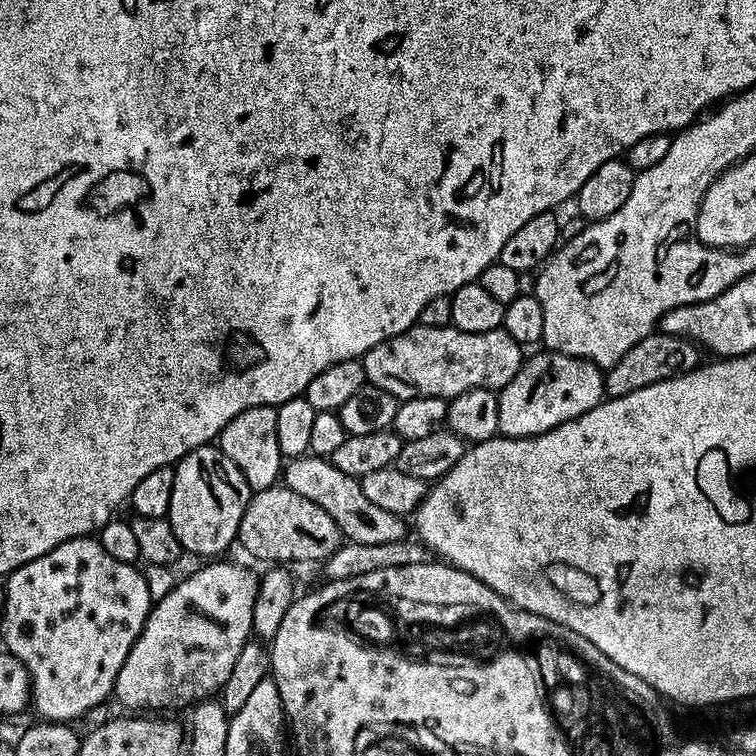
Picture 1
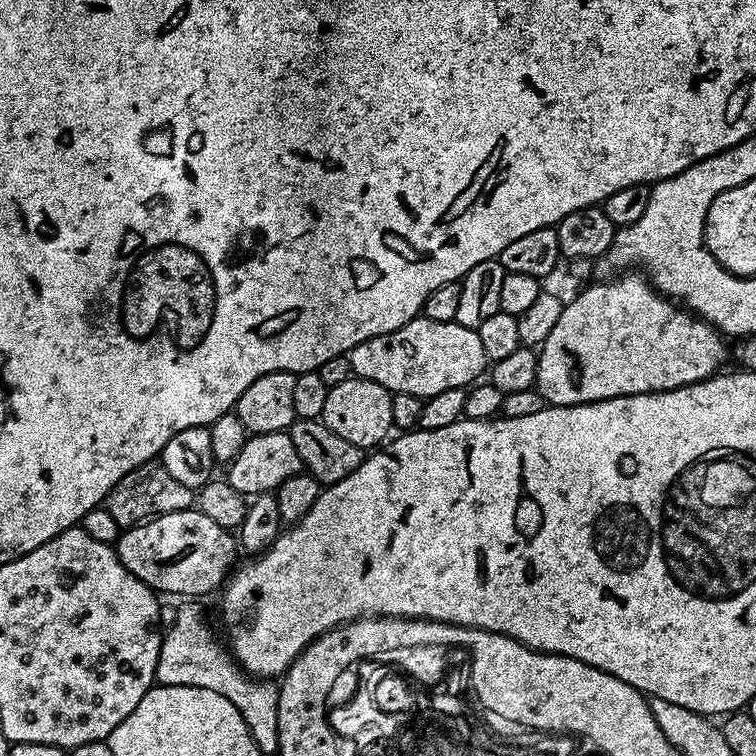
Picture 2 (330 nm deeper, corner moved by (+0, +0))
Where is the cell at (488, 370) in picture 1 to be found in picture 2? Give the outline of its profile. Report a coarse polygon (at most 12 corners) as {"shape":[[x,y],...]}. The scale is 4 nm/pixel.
{"shape":[[423,314],[366,338],[351,375],[421,398],[490,364],[476,329]]}

